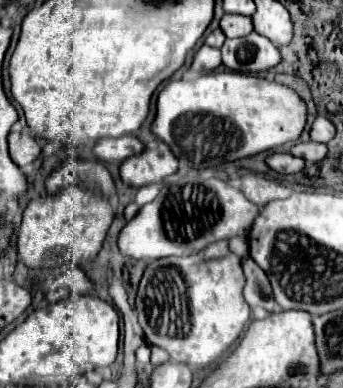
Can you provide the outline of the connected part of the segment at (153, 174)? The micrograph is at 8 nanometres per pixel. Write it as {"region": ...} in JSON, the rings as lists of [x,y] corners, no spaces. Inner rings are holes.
{"region":[[[160,143],[156,149],[144,149],[140,155],[128,157],[120,165],[120,179],[128,187],[146,187],[162,183],[166,177],[176,173],[178,159],[172,155],[168,145]]]}

